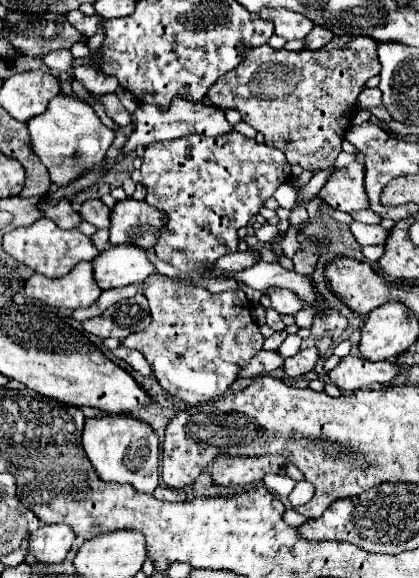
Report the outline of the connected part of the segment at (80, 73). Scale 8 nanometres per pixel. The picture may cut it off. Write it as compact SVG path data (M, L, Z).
M80 65L74 69L74 79L80 81L88 93L94 97L104 97L108 93L114 93L118 87L118 81L114 77L104 75L102 71L92 69L90 65Z

